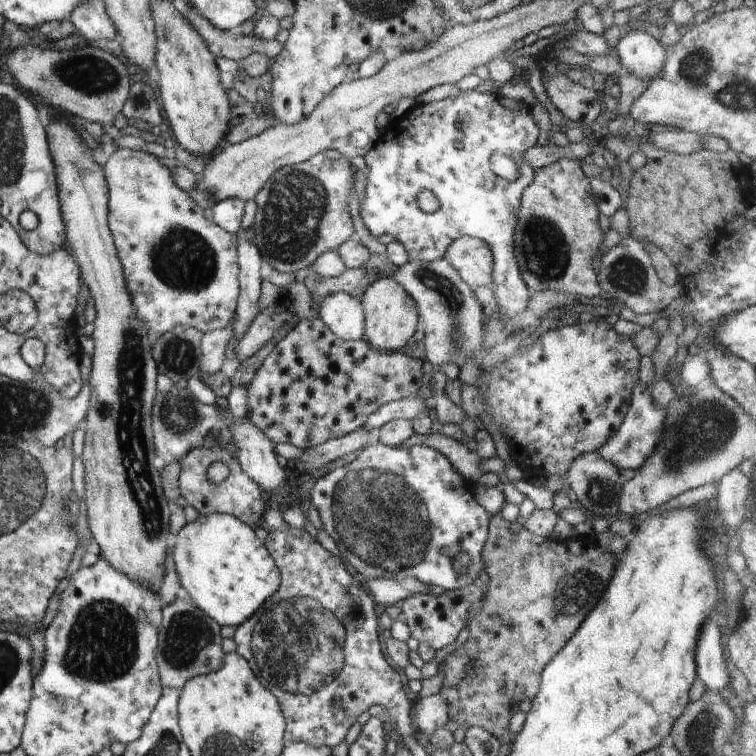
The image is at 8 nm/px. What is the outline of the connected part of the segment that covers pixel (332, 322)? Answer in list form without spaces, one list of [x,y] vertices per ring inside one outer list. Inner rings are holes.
[[[336,292],[320,302],[320,318],[326,328],[344,342],[362,340],[365,334],[365,316],[360,298],[346,292]]]

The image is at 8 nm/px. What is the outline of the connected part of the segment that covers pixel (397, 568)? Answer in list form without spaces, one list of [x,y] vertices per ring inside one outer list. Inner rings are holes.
[[[377,443],[364,447],[361,452],[358,453],[358,456],[350,461],[350,463],[334,469],[326,473],[323,477],[311,482],[310,488],[308,489],[308,496],[311,498],[311,504],[316,506],[320,513],[323,529],[328,532],[332,540],[334,540],[340,548],[340,552],[342,552],[341,558],[346,560],[350,566],[354,566],[354,570],[356,570],[358,574],[362,574],[365,579],[377,579],[382,577],[387,579],[403,579],[406,577],[414,577],[430,586],[442,586],[445,590],[454,590],[466,585],[471,585],[472,583],[478,583],[479,574],[482,572],[482,569],[484,569],[481,552],[487,541],[490,515],[476,502],[473,487],[473,481],[463,477],[445,455],[442,455],[440,451],[430,446],[414,444],[412,446],[401,445],[398,448],[385,445],[384,443]],[[460,551],[466,551],[470,555],[470,558],[472,558],[472,565],[464,576],[458,576],[456,570],[452,567],[452,559]]]

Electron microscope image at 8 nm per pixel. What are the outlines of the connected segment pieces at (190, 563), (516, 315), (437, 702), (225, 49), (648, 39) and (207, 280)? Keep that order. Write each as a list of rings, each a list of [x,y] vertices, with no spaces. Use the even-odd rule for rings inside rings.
[[[226,513],[199,516],[172,536],[172,560],[186,595],[214,622],[238,626],[278,590],[281,574],[253,527]]]
[[[461,91],[460,95],[456,97],[448,97],[444,100],[432,101],[427,104],[416,104],[407,112],[406,115],[399,116],[396,118],[396,120],[393,119],[380,133],[379,139],[374,145],[374,148],[372,148],[372,150],[370,150],[366,156],[363,156],[364,160],[366,160],[366,164],[368,165],[368,179],[364,198],[362,198],[362,204],[359,205],[359,213],[360,216],[362,216],[362,220],[364,221],[366,228],[368,228],[373,236],[382,236],[382,234],[393,235],[398,241],[402,242],[410,259],[426,262],[426,264],[430,264],[430,262],[436,262],[436,260],[444,259],[446,249],[458,237],[468,235],[483,240],[488,245],[488,248],[492,250],[492,256],[494,260],[492,282],[494,282],[493,296],[495,300],[493,307],[498,310],[498,312],[502,314],[502,318],[506,320],[506,322],[504,322],[504,326],[506,326],[505,330],[508,333],[519,330],[519,319],[521,318],[522,314],[526,312],[526,310],[529,310],[528,302],[530,302],[530,296],[532,296],[532,290],[528,288],[527,284],[524,282],[524,280],[522,280],[522,276],[520,276],[516,254],[514,254],[514,231],[516,228],[516,223],[518,222],[518,213],[520,212],[521,207],[521,196],[524,192],[524,189],[530,184],[530,182],[532,182],[532,180],[534,180],[535,173],[535,169],[525,162],[526,151],[536,144],[539,131],[536,122],[534,122],[534,119],[532,119],[530,110],[531,107],[526,104],[526,102],[512,100],[503,95],[499,96],[490,93],[478,93],[476,91]],[[456,122],[460,124],[460,126],[458,126],[457,132],[453,127],[453,124],[456,124]],[[492,152],[500,152],[502,154],[506,154],[506,156],[510,156],[510,158],[512,158],[512,160],[518,164],[520,168],[520,176],[516,180],[507,181],[506,179],[491,175],[489,162]],[[422,190],[430,190],[430,192],[433,192],[434,196],[438,198],[438,202],[440,204],[438,211],[434,212],[433,214],[429,214],[424,213],[418,207],[418,204],[416,203],[416,196],[418,196],[418,192],[422,192]]]
[[[436,693],[429,697],[417,698],[416,701],[418,709],[412,713],[416,735],[427,744],[427,738],[437,726],[445,725],[449,721],[447,700],[440,693]]]
[[[186,3],[180,6],[182,7],[182,14],[197,30],[200,38],[204,39],[215,58],[240,61],[254,53],[274,58],[283,49],[283,44],[280,44],[275,38],[267,41],[254,34],[249,36],[234,35],[234,32],[223,31],[212,26],[203,16],[200,16],[198,11],[190,8]]]
[[[629,29],[615,46],[621,74],[635,74],[650,81],[665,64],[665,49],[644,29]]]
[[[127,148],[111,149],[109,160],[103,168],[103,174],[105,175],[108,189],[107,223],[112,233],[115,251],[123,268],[123,277],[125,278],[126,288],[130,293],[132,304],[134,304],[134,310],[136,310],[138,318],[146,324],[148,334],[151,335],[151,338],[157,339],[162,336],[164,332],[168,332],[170,328],[178,325],[196,328],[196,330],[200,330],[202,334],[226,327],[230,323],[230,320],[234,318],[239,297],[237,235],[230,234],[222,230],[214,221],[207,220],[204,217],[203,208],[200,208],[185,190],[180,190],[180,188],[174,184],[170,169],[164,166],[164,164],[158,160],[158,157],[153,154],[146,154],[146,152]]]

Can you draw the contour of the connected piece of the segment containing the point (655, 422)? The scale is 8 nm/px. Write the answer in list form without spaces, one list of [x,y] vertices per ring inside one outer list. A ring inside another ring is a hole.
[[[638,382],[633,388],[630,406],[620,428],[614,433],[614,436],[597,448],[596,453],[604,460],[611,462],[618,470],[631,468],[636,471],[642,468],[647,458],[655,451],[655,446],[663,435],[666,413],[665,408],[655,403],[651,387]]]

